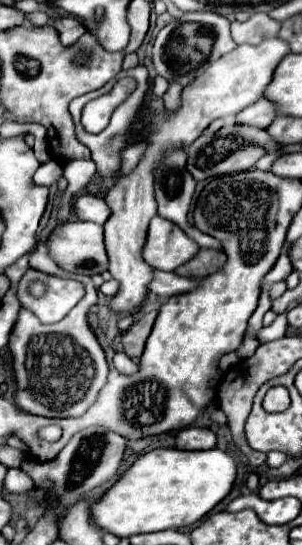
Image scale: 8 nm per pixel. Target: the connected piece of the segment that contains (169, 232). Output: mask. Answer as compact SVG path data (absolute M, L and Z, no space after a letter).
M159 215L149 225L149 235L145 243L145 261L161 271L175 271L193 255L197 255L199 245L175 223L161 219Z

